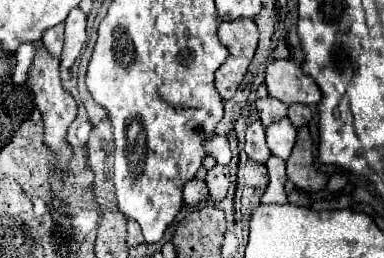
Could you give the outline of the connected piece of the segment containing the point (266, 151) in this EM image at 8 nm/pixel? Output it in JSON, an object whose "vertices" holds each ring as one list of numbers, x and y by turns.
{"vertices":[[254,122,246,128,246,154,256,162,266,162,270,158,270,148,266,146,266,134,262,122]]}

